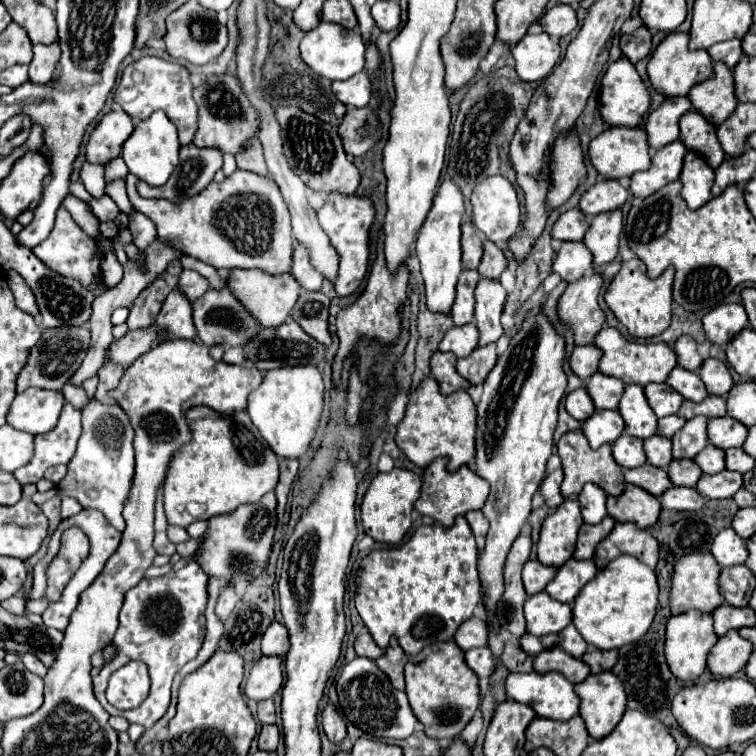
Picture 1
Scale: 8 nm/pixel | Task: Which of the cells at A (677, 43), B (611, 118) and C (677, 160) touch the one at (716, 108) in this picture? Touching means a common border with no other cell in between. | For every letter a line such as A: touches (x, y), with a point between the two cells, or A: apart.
A: touches (704, 79)
B: apart
C: apart

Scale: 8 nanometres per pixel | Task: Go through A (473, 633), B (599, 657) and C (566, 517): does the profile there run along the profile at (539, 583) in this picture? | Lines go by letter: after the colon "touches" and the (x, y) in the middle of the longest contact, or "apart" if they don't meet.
A: apart
B: apart
C: touches (546, 564)

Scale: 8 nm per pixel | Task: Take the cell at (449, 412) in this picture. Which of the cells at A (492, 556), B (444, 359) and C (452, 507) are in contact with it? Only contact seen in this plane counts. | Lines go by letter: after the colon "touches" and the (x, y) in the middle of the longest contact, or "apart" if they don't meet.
A: touches (475, 431)
B: touches (441, 392)
C: touches (446, 465)

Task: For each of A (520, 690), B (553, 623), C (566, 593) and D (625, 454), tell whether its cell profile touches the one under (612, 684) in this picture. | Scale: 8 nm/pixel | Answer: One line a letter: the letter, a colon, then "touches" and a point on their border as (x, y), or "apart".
A: touches (579, 699)
B: apart
C: apart
D: apart

